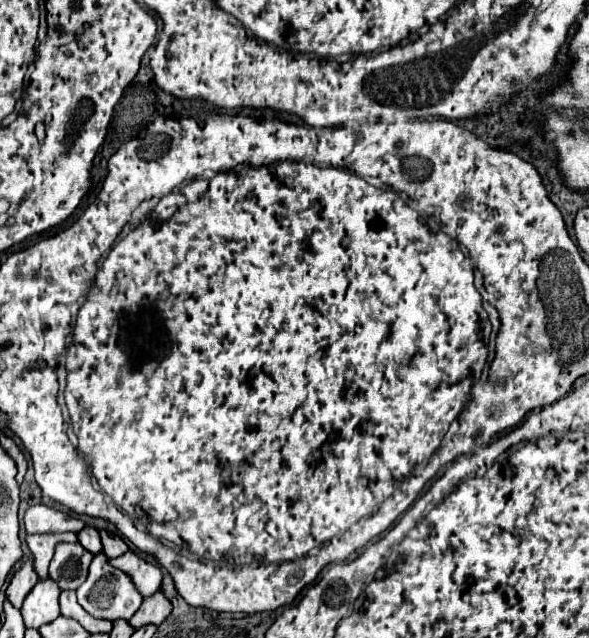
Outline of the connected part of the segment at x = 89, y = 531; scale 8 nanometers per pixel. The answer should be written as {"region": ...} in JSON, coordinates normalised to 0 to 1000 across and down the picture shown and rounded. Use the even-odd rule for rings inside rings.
{"region":[[[141,826],[141,829],[131,835],[131,842],[134,842],[134,851],[138,851],[151,867],[165,867],[165,864],[175,861],[175,857],[171,857],[171,848],[168,848],[168,832],[165,832],[161,826]]]}

